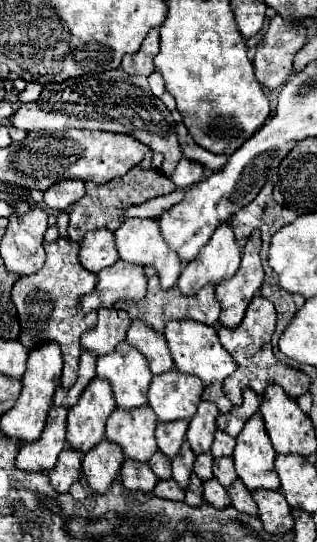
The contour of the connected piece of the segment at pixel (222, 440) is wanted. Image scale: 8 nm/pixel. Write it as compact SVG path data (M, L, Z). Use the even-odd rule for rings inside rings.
M216 431L216 437L214 437L214 445L210 449L212 457L214 459L220 459L220 457L230 457L234 453L234 439L230 435L226 435L224 431Z

